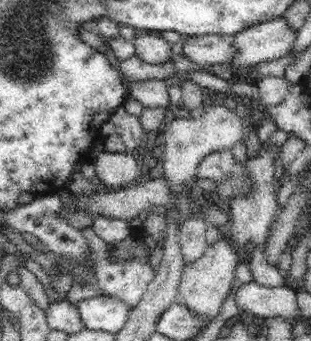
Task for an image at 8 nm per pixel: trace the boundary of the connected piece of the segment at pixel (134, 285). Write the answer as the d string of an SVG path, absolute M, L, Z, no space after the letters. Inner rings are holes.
M135 258L118 264L109 264L105 259L97 259L96 267L95 281L91 285L73 285L66 292L70 301L103 296L104 293L123 302L130 312L137 307L155 275L153 267L145 258Z

